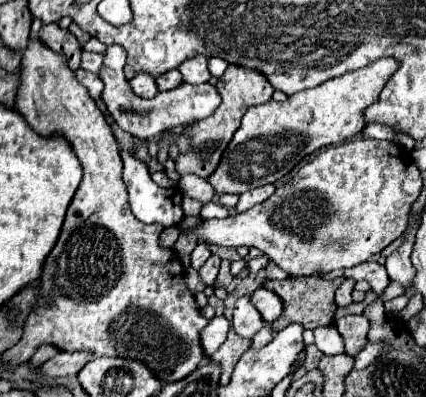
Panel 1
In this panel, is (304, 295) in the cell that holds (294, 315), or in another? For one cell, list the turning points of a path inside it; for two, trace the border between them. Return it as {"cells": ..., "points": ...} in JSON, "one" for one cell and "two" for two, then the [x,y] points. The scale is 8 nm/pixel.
{"cells":"one","points":[[304,308]]}

